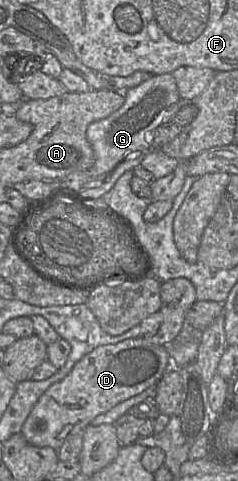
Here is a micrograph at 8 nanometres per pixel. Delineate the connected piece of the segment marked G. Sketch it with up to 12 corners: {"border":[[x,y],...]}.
{"border":[[172,73],[125,91],[86,131],[91,182],[140,165],[182,105]]}

